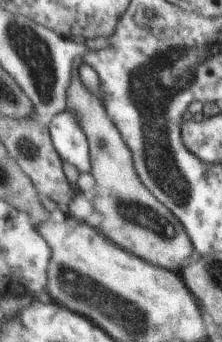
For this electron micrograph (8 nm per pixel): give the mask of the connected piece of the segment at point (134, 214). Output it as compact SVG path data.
M80 56L73 63L75 71L68 89L66 110L78 115L90 143L91 173L95 179L94 186L98 190L92 203L102 215L99 230L111 241L138 255L142 260L165 268L173 267L173 271L177 272L177 269L183 269L192 260L194 242L181 220L143 183L134 162L134 155L110 115L107 115L102 101L80 80L78 68L81 63Z

